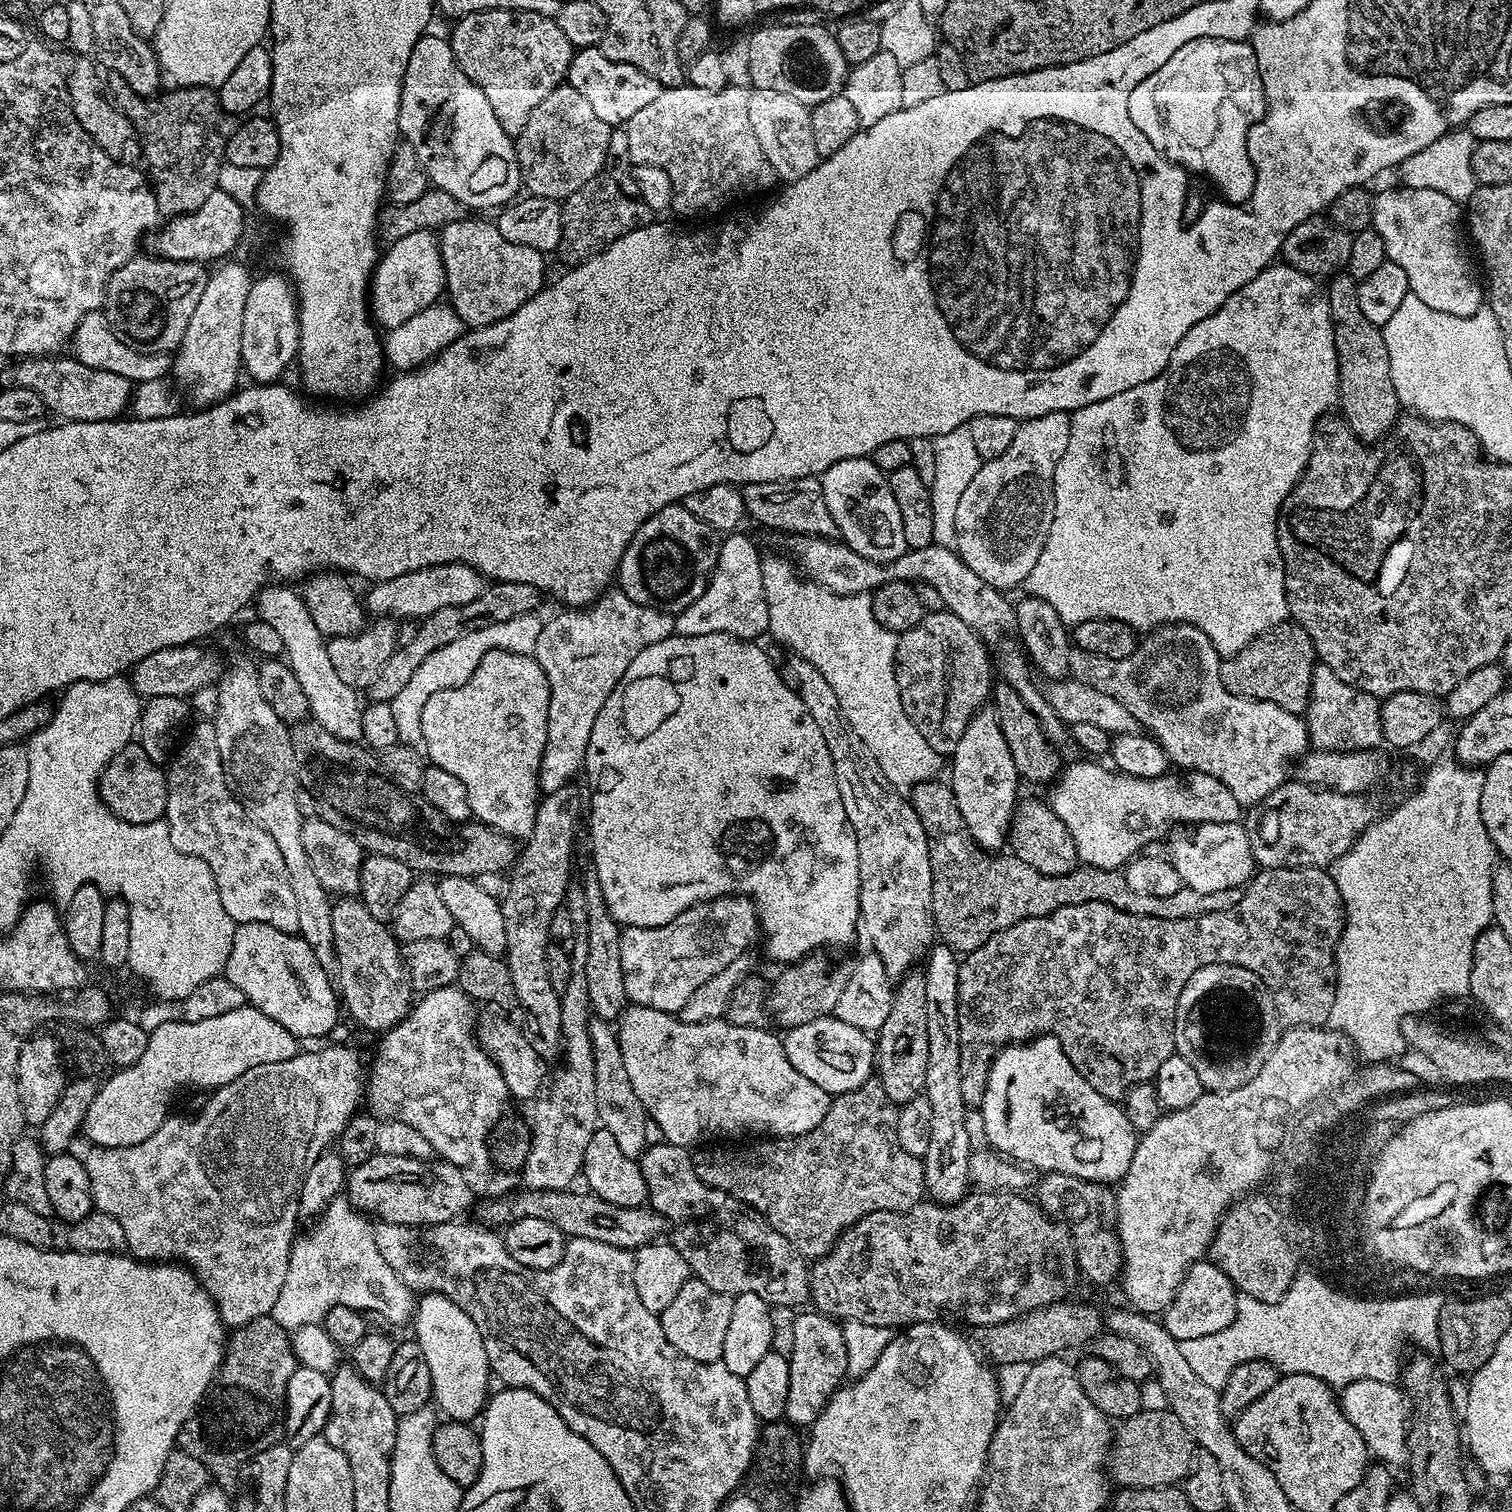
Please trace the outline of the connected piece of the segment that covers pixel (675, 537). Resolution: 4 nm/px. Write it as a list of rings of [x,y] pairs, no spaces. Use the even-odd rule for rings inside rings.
[[[683,503],[658,510],[658,514],[642,522],[622,554],[618,569],[619,591],[624,592],[626,598],[634,598],[634,602],[659,612],[675,614],[686,610],[686,606],[702,598],[708,581],[712,579],[721,539],[721,533],[694,518]]]

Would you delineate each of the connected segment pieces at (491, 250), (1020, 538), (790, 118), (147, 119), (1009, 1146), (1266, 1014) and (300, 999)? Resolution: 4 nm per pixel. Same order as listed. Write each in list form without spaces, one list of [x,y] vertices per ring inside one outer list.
[[[465,218],[439,229],[447,303],[469,328],[490,326],[518,310],[546,283],[545,253],[502,238],[495,223]]]
[[[1051,412],[1038,418],[1018,423],[1018,434],[1010,441],[1010,446],[998,458],[981,463],[978,474],[970,481],[970,486],[962,493],[958,502],[958,518],[956,519],[956,535],[954,547],[960,553],[962,562],[978,574],[978,578],[986,578],[990,586],[1001,590],[1016,588],[1025,583],[1034,570],[1034,562],[1038,562],[1038,554],[1042,554],[1042,546],[1046,546],[1046,538],[1050,534],[1052,521],[1052,479],[1058,466],[1058,458],[1066,454],[1066,445],[1070,443],[1071,415],[1067,412]]]
[[[755,89],[750,98],[750,127],[758,134],[758,146],[766,154],[766,162],[774,166],[781,181],[791,182],[810,174],[821,161],[818,149],[814,146],[814,130],[810,128],[812,117],[809,105],[790,98],[775,90]]]
[[[109,75],[107,79],[107,87],[108,84],[112,87],[111,99],[138,130],[142,150],[144,146],[144,160],[148,163],[146,172],[151,180],[152,191],[156,194],[161,217],[185,216],[198,210],[198,206],[202,206],[202,202],[206,202],[206,198],[210,198],[210,194],[217,191],[218,170],[220,165],[225,163],[226,142],[237,125],[233,113],[222,107],[219,95],[211,88],[176,86],[171,89],[173,92],[166,93],[167,91],[165,91],[155,98],[145,98],[129,90],[122,82],[122,78]]]
[[[1038,1036],[1023,1044],[1009,1044],[1001,1048],[988,1071],[984,1100],[978,1109],[984,1115],[984,1136],[996,1152],[1003,1154],[1029,1169],[1045,1172],[1065,1172],[1074,1178],[1095,1184],[1115,1185],[1130,1170],[1137,1133],[1130,1126],[1123,1107],[1108,1100],[1066,1058],[1058,1038]]]
[[[1239,962],[1206,964],[1188,979],[1178,998],[1174,1018],[1175,1055],[1186,1058],[1186,1062],[1194,1066],[1198,1078],[1202,1078],[1205,1090],[1209,1092],[1234,1090],[1250,1082],[1250,1078],[1254,1078],[1254,1074],[1262,1070],[1266,1058],[1270,1058],[1274,1046],[1280,1040],[1281,1031],[1282,1025],[1268,983],[1258,978],[1254,970],[1246,970]]]
[[[265,924],[239,925],[223,975],[242,990],[251,1007],[278,1022],[278,1026],[286,1026],[297,1041],[316,1040],[326,1035],[340,1014],[342,1016],[342,1006],[329,969],[314,958],[314,950],[310,950],[297,933],[283,932]]]

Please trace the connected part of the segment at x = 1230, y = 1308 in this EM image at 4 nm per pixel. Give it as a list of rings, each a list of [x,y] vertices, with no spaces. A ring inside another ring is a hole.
[[[1205,1258],[1190,1266],[1190,1270],[1184,1275],[1184,1281],[1178,1286],[1176,1297],[1172,1299],[1172,1305],[1162,1314],[1162,1323],[1164,1329],[1176,1340],[1189,1340],[1190,1338],[1206,1338],[1206,1334],[1216,1334],[1218,1330],[1226,1330],[1230,1322],[1234,1322],[1236,1317],[1236,1302],[1238,1299],[1238,1289],[1233,1284],[1232,1279],[1218,1266],[1214,1266],[1212,1261]]]

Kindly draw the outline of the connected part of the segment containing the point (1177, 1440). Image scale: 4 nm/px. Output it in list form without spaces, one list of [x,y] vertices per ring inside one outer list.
[[[1167,1408],[1140,1411],[1119,1421],[1114,1432],[1114,1447],[1106,1460],[1106,1471],[1113,1481],[1126,1488],[1170,1488],[1179,1485],[1192,1465],[1192,1435]]]

